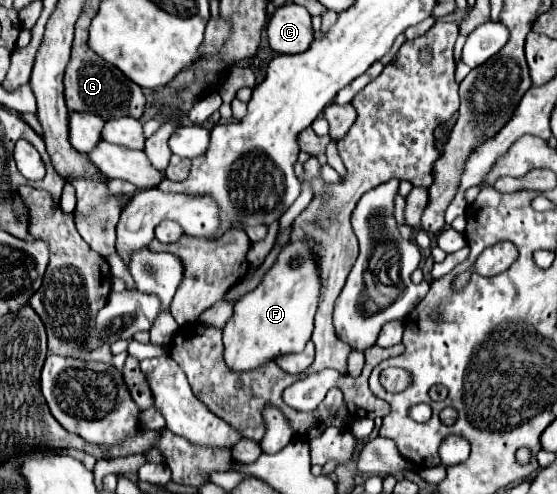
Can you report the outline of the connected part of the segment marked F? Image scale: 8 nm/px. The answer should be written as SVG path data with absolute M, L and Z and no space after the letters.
M303 243L285 245L261 285L233 305L233 315L223 327L223 359L227 367L233 371L253 371L279 355L303 351L313 333L319 289L321 283L311 251Z

